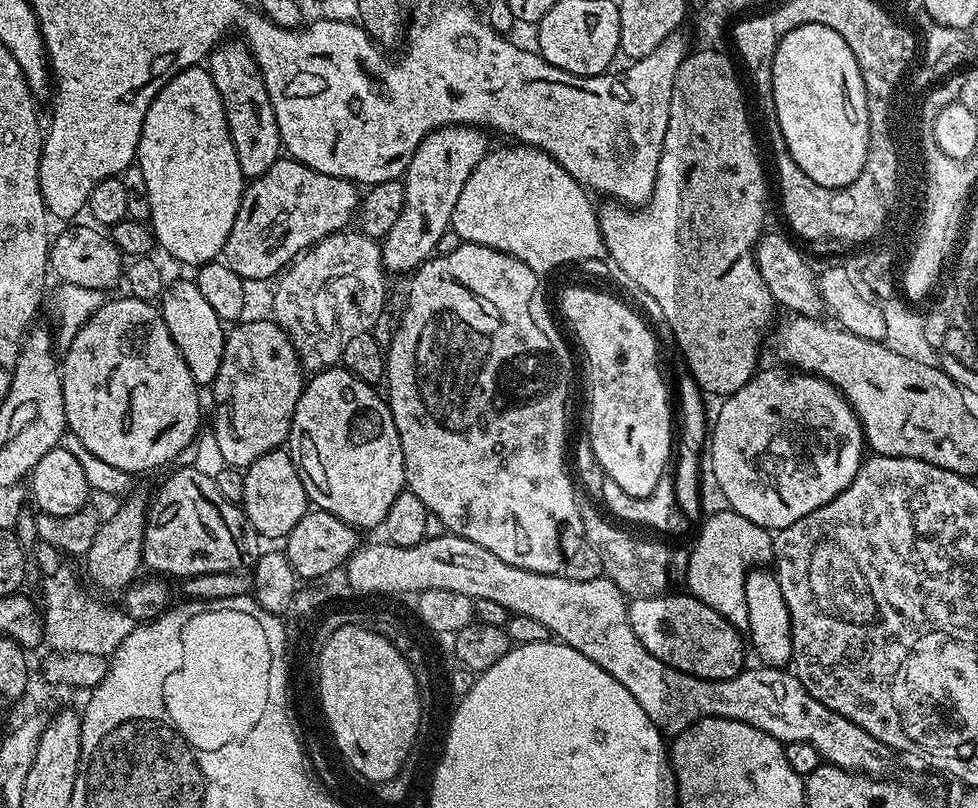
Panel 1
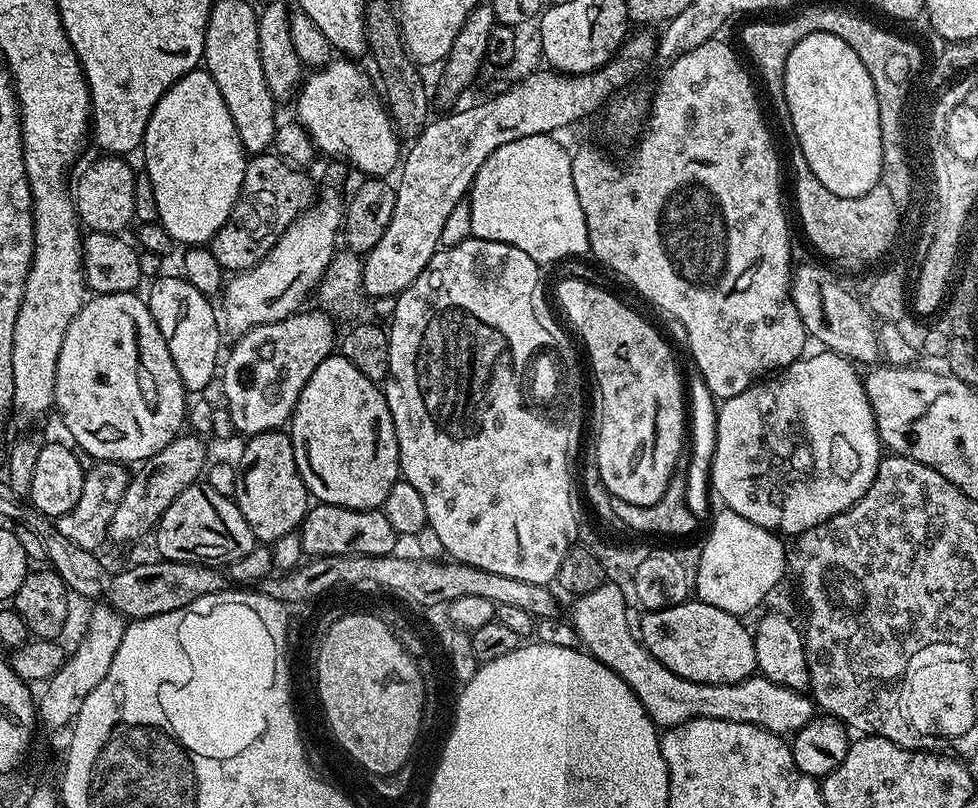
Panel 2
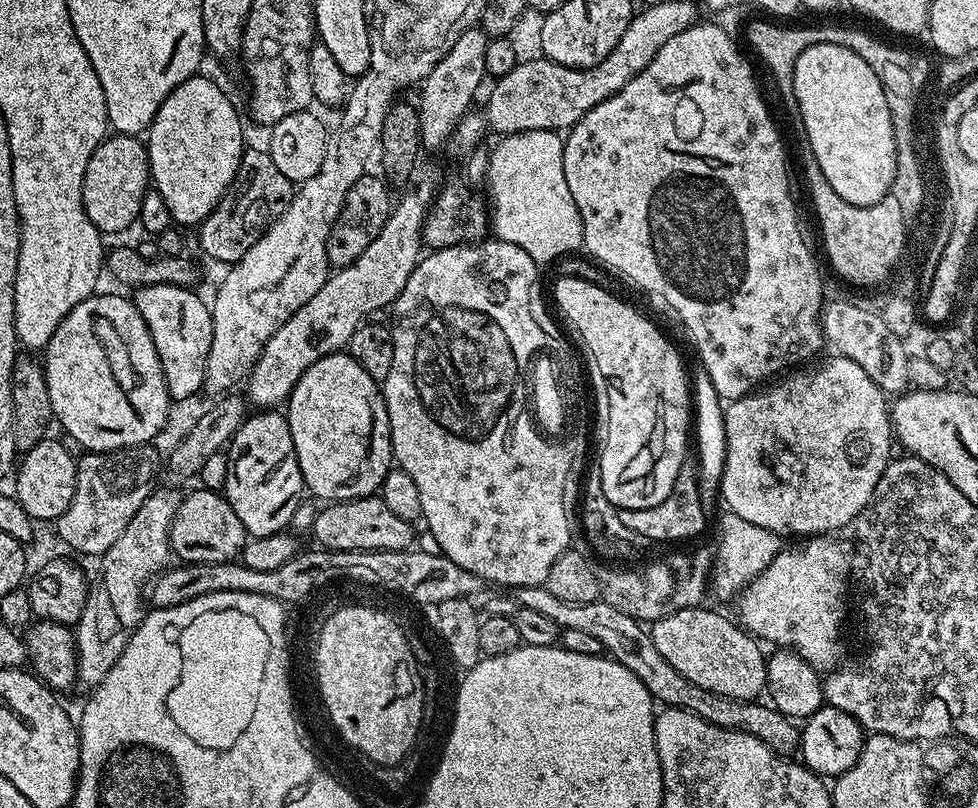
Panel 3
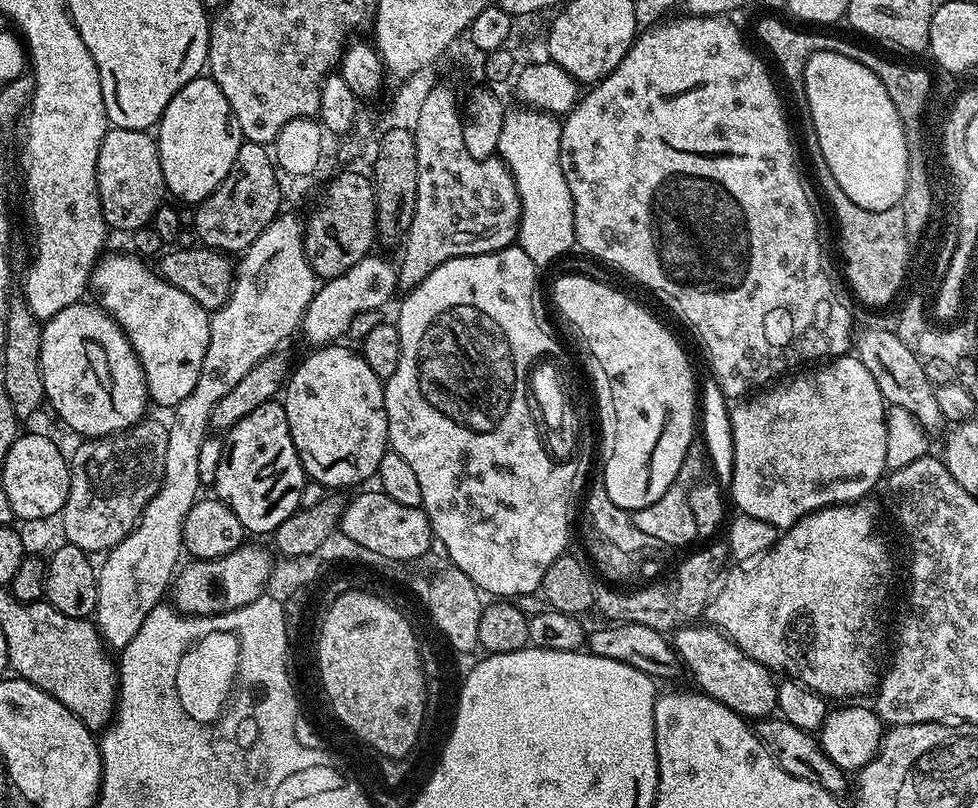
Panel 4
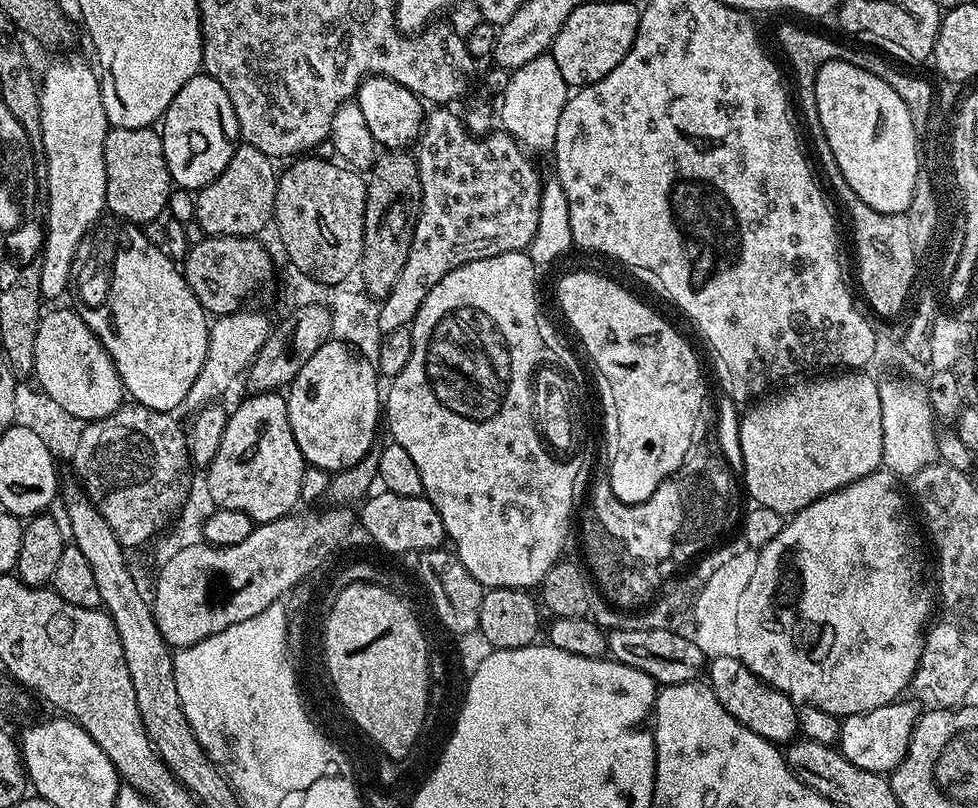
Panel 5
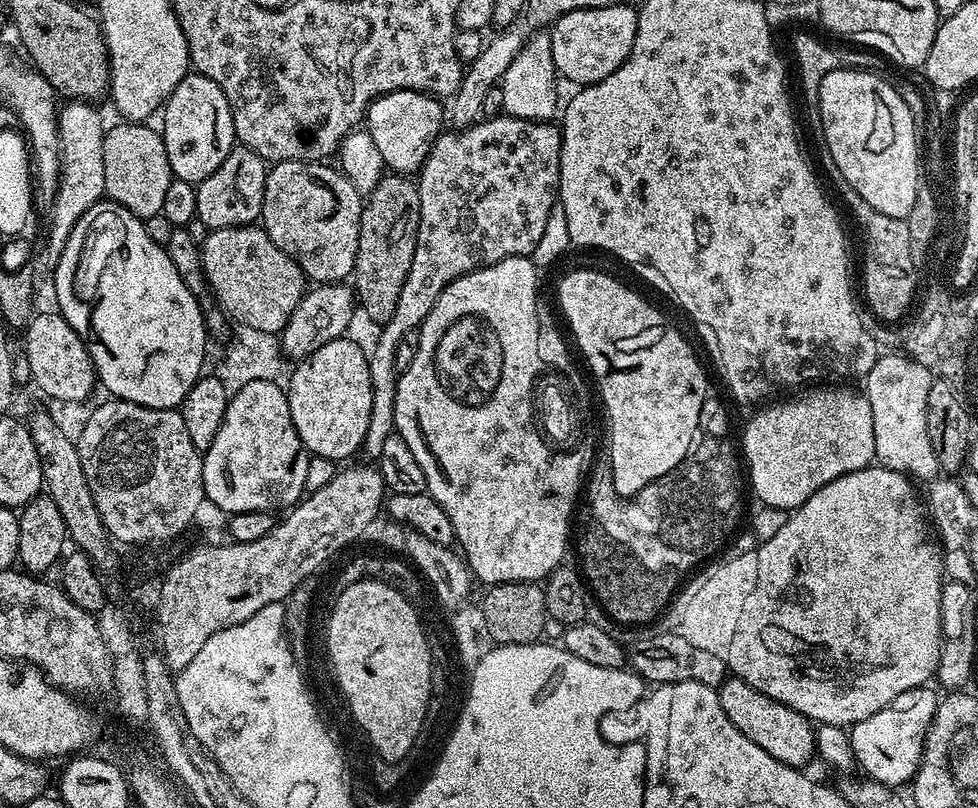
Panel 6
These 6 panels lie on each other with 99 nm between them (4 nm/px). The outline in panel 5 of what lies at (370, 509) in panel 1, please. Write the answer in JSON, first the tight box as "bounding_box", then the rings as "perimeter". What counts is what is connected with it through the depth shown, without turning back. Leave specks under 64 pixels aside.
{"bounding_box":[286,338,382,474],"perimeter":[[[333,338],[316,351],[314,358],[310,358],[302,370],[298,370],[286,389],[288,417],[294,442],[298,442],[298,450],[302,450],[305,461],[311,467],[321,468],[330,474],[341,472],[346,470],[346,466],[354,466],[354,462],[362,462],[365,454],[373,451],[376,423],[382,420],[382,384],[380,388],[379,382],[371,359]]]}

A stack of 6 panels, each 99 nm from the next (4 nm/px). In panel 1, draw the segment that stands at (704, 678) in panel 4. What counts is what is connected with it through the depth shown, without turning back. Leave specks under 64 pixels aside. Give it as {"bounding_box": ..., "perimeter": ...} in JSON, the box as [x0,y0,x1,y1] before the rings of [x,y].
{"bounding_box":[629,594,746,680],"perimeter":[[[676,594],[638,596],[629,603],[630,626],[634,626],[634,634],[638,634],[638,642],[642,642],[642,646],[646,646],[646,650],[650,650],[650,654],[654,654],[654,658],[666,662],[666,666],[674,666],[678,670],[682,670],[686,674],[694,674],[698,678],[725,680],[734,678],[739,672],[743,672],[746,667],[746,661],[744,661],[746,640],[741,629],[726,622],[726,618],[722,618],[722,614],[710,610],[710,606],[706,606],[691,594],[672,595]]]}

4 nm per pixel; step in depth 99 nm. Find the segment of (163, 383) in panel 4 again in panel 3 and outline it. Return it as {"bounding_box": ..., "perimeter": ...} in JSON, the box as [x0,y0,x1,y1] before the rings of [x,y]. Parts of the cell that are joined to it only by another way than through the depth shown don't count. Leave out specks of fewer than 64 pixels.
{"bounding_box":[134,284,212,401],"perimeter":[[[155,284],[139,289],[134,296],[138,314],[142,314],[150,330],[150,338],[154,338],[154,346],[158,350],[158,358],[162,362],[162,370],[166,378],[168,395],[173,401],[188,400],[196,391],[204,388],[204,367],[206,358],[210,354],[210,342],[212,341],[212,313],[206,300],[195,296],[194,293],[192,288]]]}

